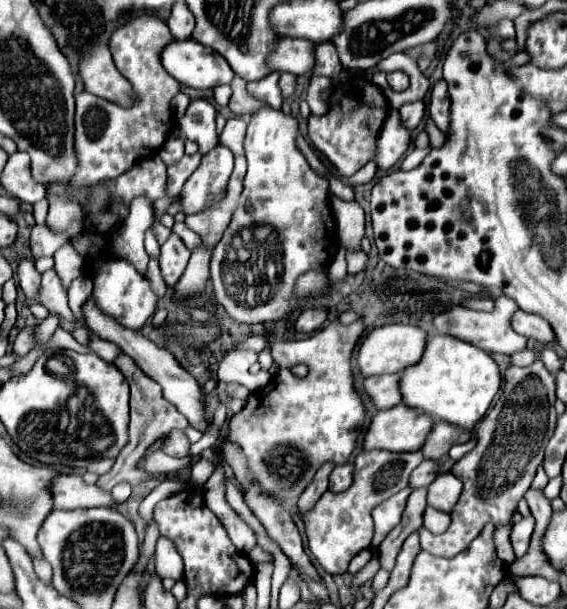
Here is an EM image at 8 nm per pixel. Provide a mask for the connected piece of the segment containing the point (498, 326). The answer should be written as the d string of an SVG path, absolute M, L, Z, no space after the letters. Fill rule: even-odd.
M498 297L496 299L496 307L492 313L484 313L484 311L474 311L468 307L452 307L450 311L444 311L436 317L436 331L438 333L446 333L446 335L454 335L462 341L468 341L480 349L486 351L494 351L494 353L504 353L504 355L512 355L518 353L522 349L526 349L526 337L518 335L512 327L510 327L510 318L519 309L518 305L508 297Z

